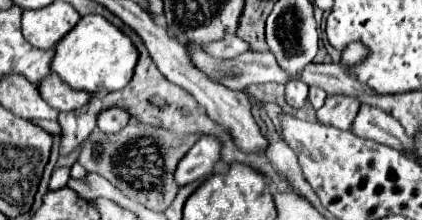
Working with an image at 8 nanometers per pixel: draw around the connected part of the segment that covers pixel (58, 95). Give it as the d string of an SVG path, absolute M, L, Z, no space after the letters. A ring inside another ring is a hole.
M47 75L45 79L41 79L37 83L37 89L41 99L47 101L57 111L79 109L91 97L89 93L73 93L73 89L65 89L65 85L61 85L61 81L57 81L57 77L53 75Z

